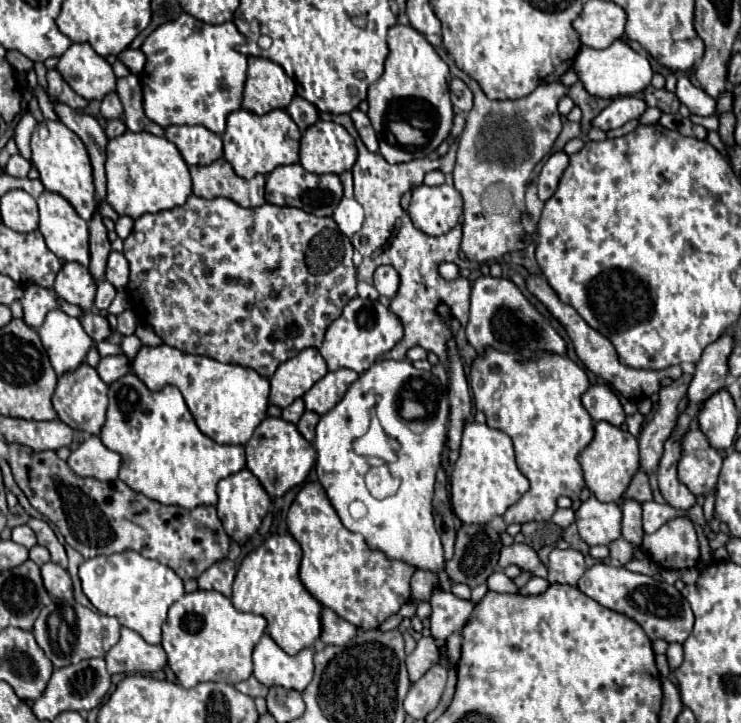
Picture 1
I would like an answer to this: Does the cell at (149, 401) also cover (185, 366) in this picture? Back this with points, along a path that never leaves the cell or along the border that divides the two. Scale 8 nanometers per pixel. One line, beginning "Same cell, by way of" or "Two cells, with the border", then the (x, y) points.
Two cells, with the border (131, 370), (153, 392), (161, 390), (161, 388), (168, 385), (177, 386), (191, 414), (194, 416), (199, 430)

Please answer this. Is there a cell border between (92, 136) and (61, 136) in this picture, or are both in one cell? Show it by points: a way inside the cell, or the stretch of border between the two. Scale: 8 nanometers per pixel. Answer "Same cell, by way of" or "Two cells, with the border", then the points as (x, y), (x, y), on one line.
Two cells, with the border (58, 119), (67, 128), (73, 130), (83, 141), (85, 148), (87, 148), (93, 169), (95, 200), (97, 204)

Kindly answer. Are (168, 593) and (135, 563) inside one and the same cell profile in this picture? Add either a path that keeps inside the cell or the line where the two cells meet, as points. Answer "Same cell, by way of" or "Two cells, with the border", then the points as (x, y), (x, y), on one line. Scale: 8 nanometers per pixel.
Same cell, by way of (164, 591)

